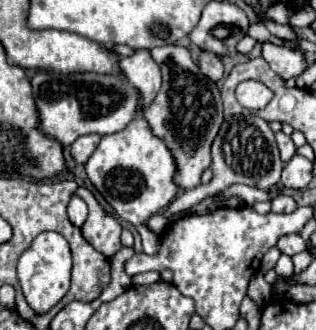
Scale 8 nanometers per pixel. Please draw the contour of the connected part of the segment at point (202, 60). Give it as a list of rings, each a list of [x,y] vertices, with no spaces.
[[[203,51],[199,55],[199,69],[205,77],[209,77],[211,81],[219,81],[223,77],[223,65],[219,61],[219,57],[215,53],[209,53],[209,51]]]

